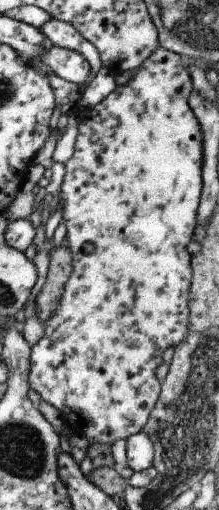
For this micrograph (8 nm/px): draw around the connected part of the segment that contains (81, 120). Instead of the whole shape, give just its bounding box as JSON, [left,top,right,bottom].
[28,46,201,444]

